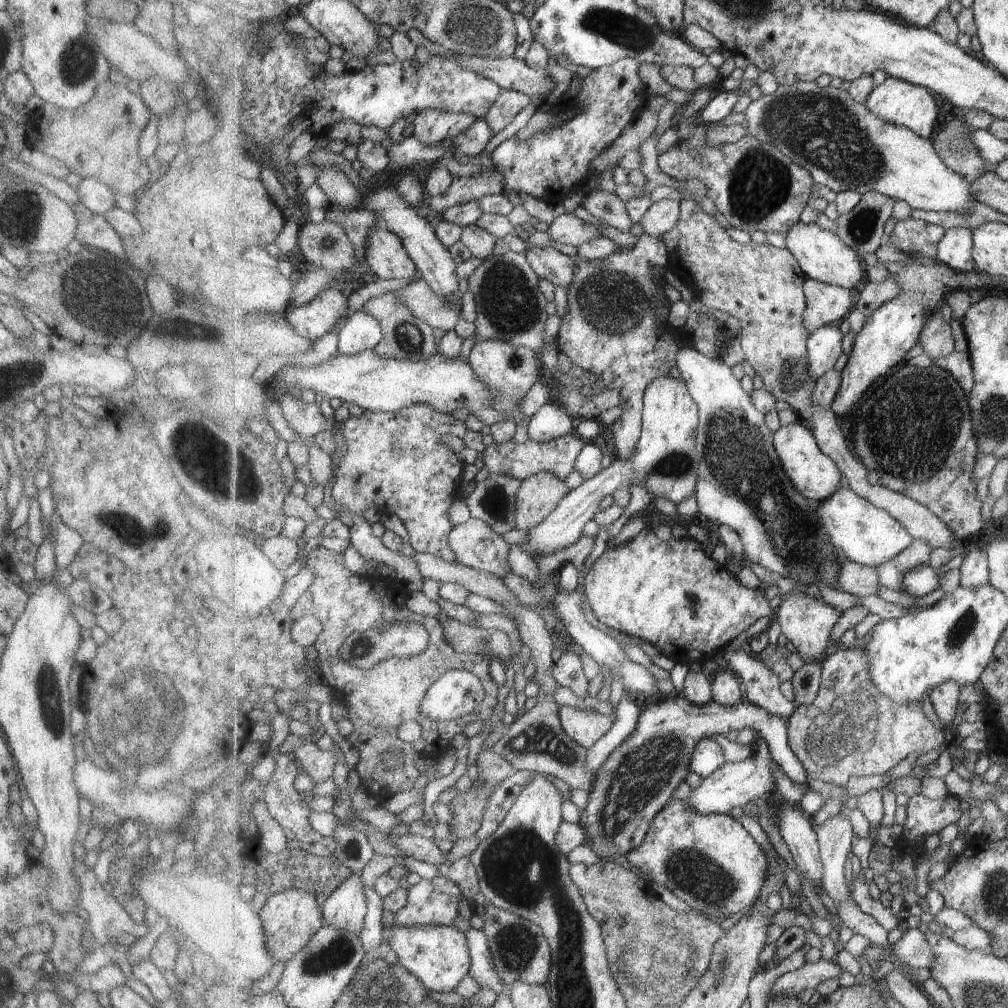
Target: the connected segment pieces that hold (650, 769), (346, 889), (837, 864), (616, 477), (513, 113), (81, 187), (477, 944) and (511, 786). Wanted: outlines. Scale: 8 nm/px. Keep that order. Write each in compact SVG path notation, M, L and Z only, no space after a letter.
M684 695L662 702L646 701L643 714L634 734L615 750L597 771L595 786L588 796L588 805L580 813L589 845L602 860L625 860L626 855L645 842L651 822L674 799L675 790L692 772L689 768L693 752L703 738L726 735L750 728L756 736L763 736L770 747L771 758L797 784L808 784L808 773L791 749L788 738L788 719L769 714L761 706L748 700L737 706L723 706L717 702L697 705Z
M354 873L345 880L323 904L323 918L326 924L333 924L353 934L359 934L365 926L367 896L360 875Z
M846 811L837 817L829 818L817 830L818 840L823 860L824 874L822 885L834 904L852 899L849 884L847 884L847 860L851 856L851 844L855 840L855 832Z
M657 378L646 390L642 434L635 454L629 460L615 459L594 478L584 481L567 494L563 501L535 529L527 532L527 542L521 548L531 556L551 556L579 542L584 530L601 508L605 496L614 495L619 488L641 485L654 497L665 496L678 505L687 496L697 494L699 486L699 452L697 451L697 426L699 408L687 390L687 384L679 378Z
M503 89L495 106L485 114L485 122L495 130L495 134L502 132L533 102L533 97L523 92Z
M83 177L74 188L79 203L90 212L103 215L114 207L114 193L94 177Z
M469 928L466 931L468 946L471 950L472 966L470 976L473 976L483 988L489 988L497 995L508 993L509 987L501 980L495 970L493 954L489 948L489 940L483 929Z
M517 771L516 774L505 778L491 794L491 800L487 804L487 810L483 814L481 829L477 832L477 838L483 841L491 834L496 833L499 824L503 822L509 810L515 805L516 800L525 790L525 784L533 773Z

